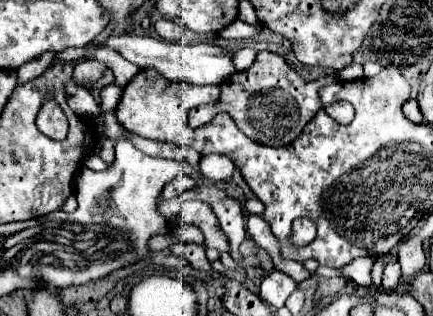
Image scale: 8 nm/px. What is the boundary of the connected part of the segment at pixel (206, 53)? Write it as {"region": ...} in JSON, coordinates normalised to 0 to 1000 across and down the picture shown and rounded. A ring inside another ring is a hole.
{"region":[[[284,108],[284,114],[252,114],[242,130],[240,146],[252,152],[266,152],[284,184],[293,184],[298,196],[316,203],[321,215],[358,215],[363,228],[372,228],[386,253],[400,253],[400,259],[436,259],[436,266],[506,266],[524,247],[533,247],[538,234],[547,228],[561,228],[561,222],[547,222],[543,215],[543,196],[538,196],[538,165],[524,158],[524,152],[510,152],[510,146],[497,146],[497,139],[450,139],[450,146],[427,146],[427,139],[395,139],[395,133],[376,133],[367,120],[344,120],[344,114],[298,114],[298,108]]]}

